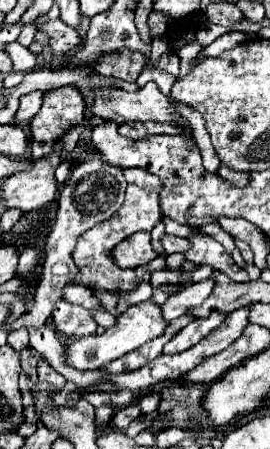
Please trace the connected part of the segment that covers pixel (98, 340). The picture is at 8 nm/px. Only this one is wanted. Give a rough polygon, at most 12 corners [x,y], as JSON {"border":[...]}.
{"border":[[153,299],[131,305],[103,335],[67,343],[79,371],[159,337],[167,327]]}

